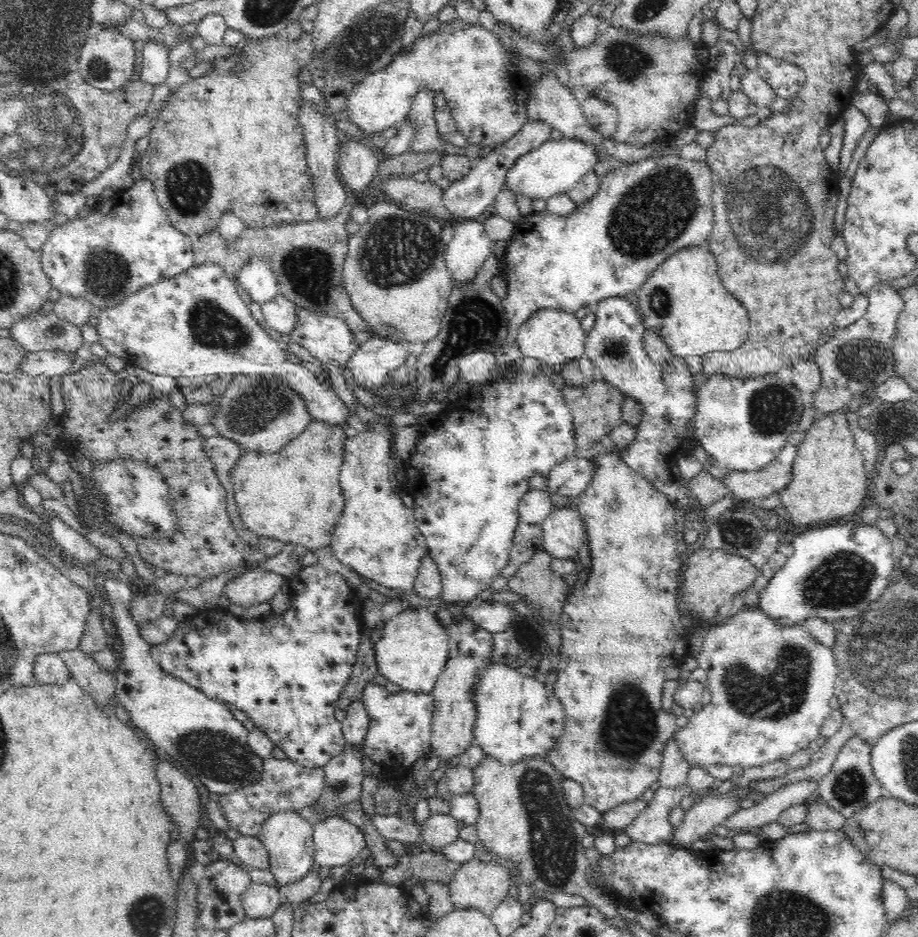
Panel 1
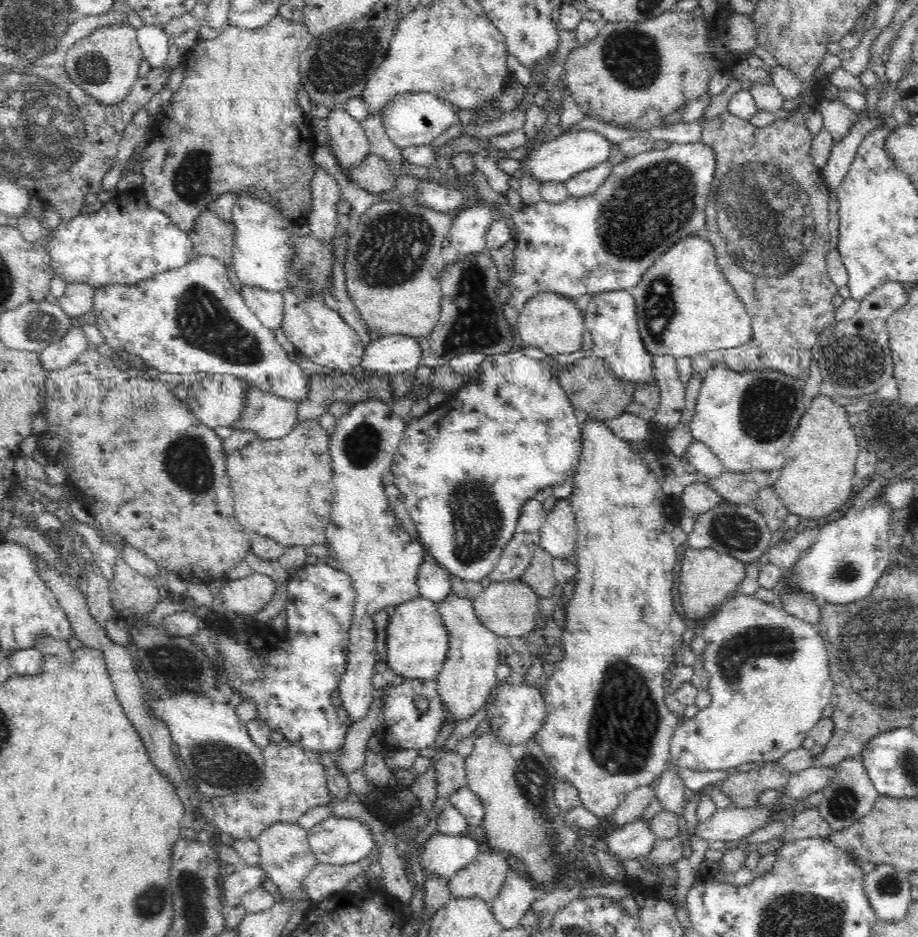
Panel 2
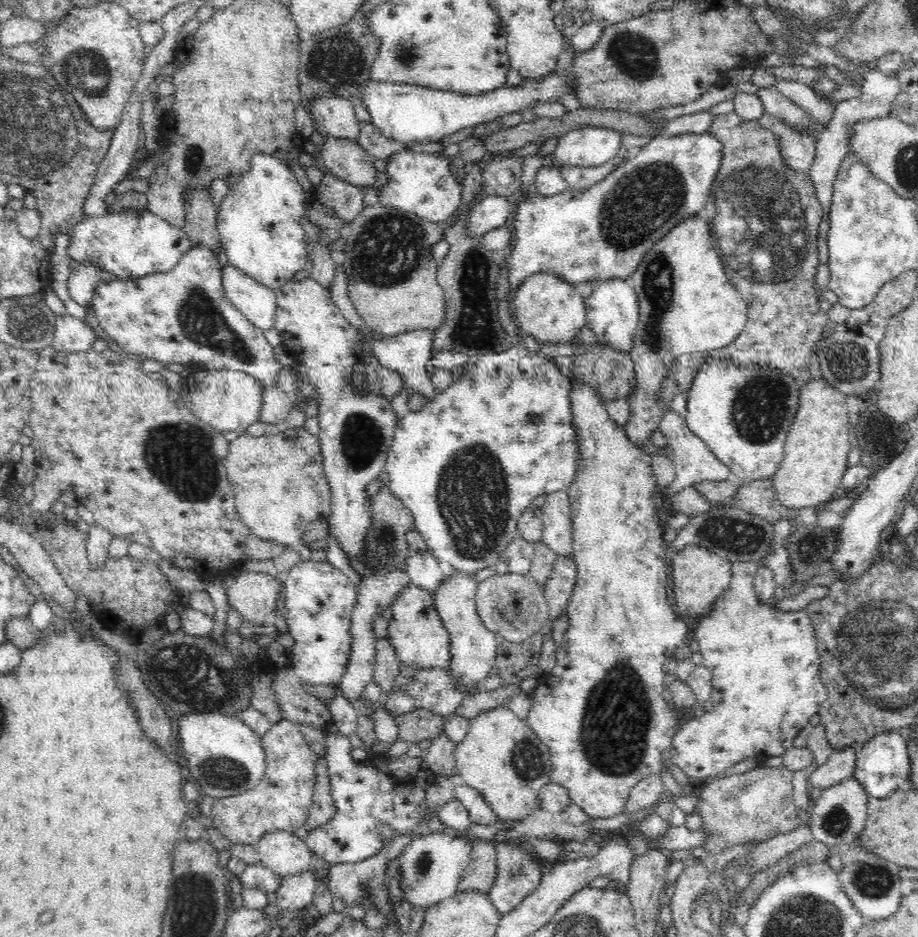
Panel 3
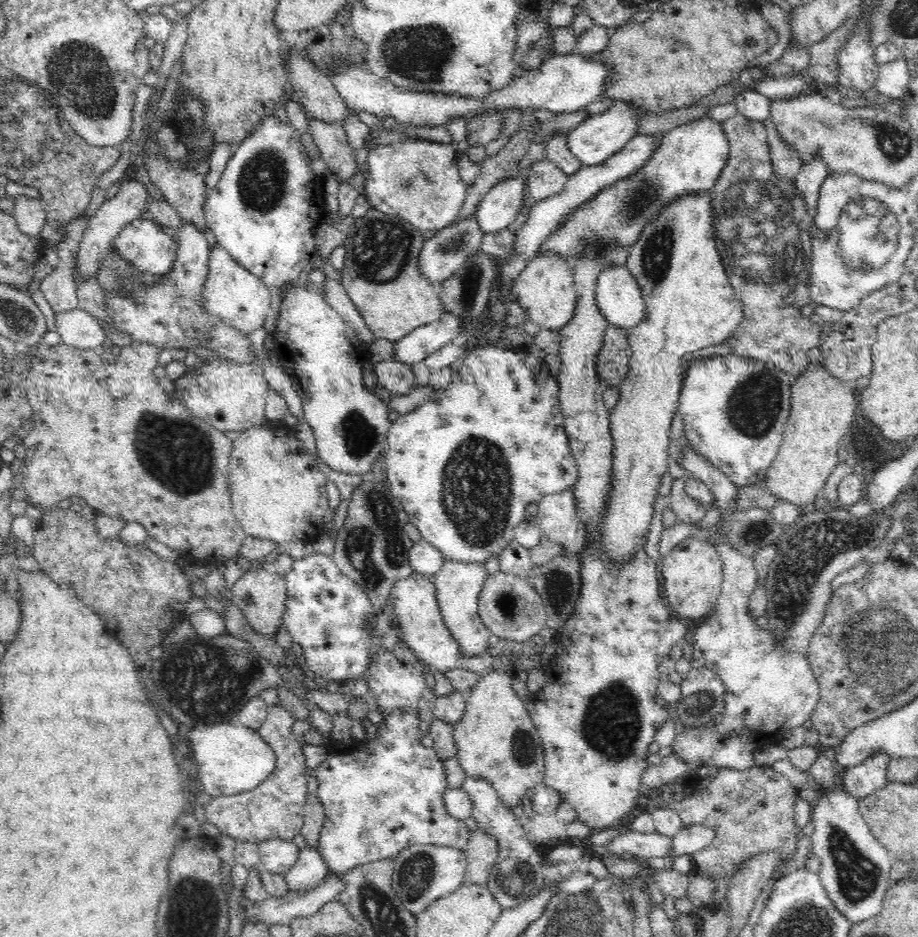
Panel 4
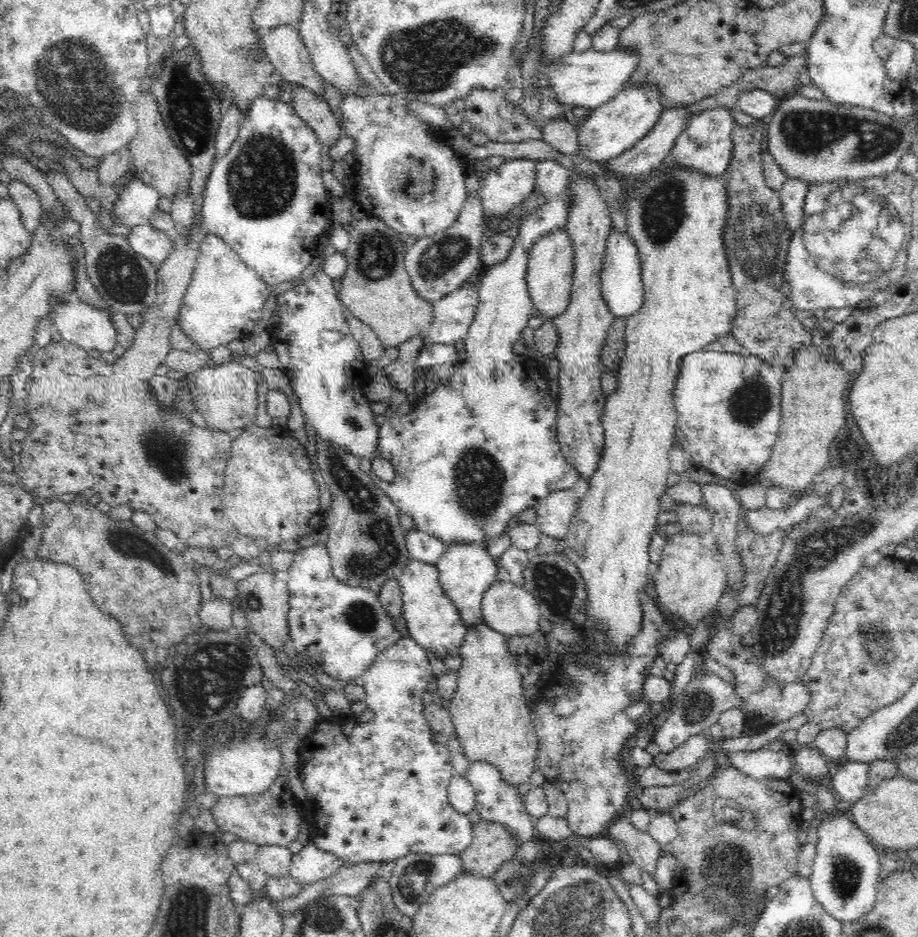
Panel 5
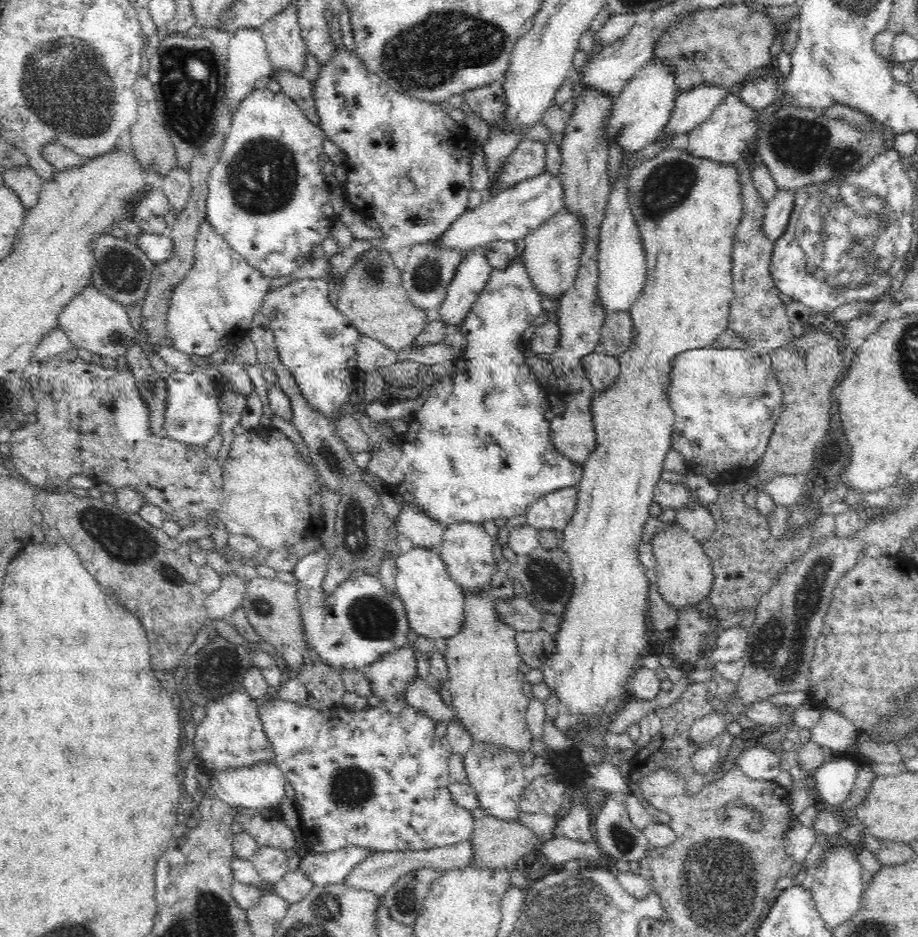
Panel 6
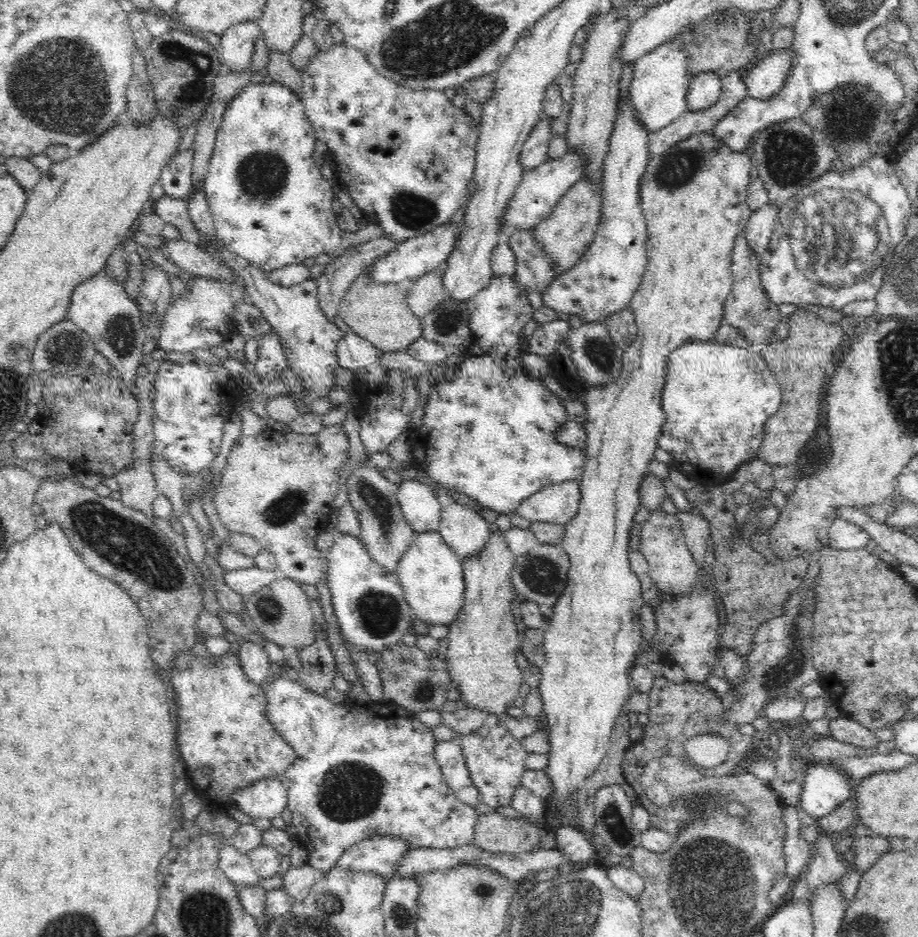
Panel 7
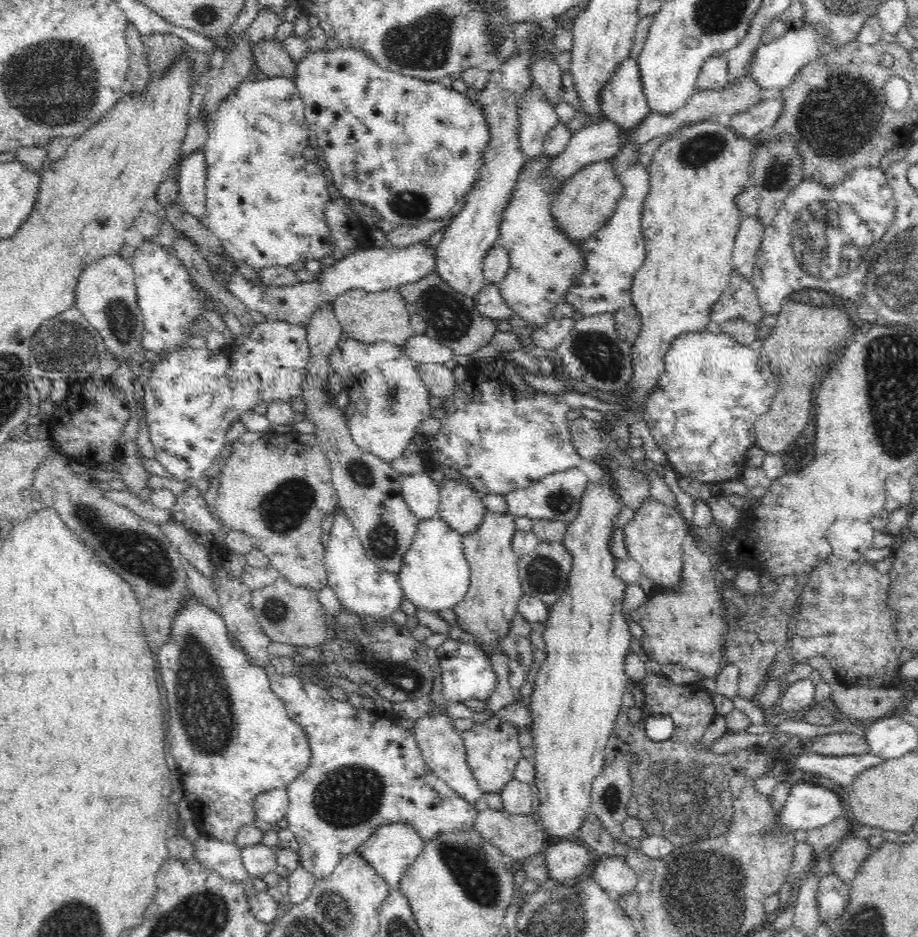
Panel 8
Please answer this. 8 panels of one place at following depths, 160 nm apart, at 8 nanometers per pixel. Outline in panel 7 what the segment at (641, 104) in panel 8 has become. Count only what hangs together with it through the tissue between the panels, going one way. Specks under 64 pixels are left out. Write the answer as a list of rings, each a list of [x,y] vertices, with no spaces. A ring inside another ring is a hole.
[[[627,95],[619,100],[620,108],[612,134],[609,136],[609,149],[603,166],[602,214],[586,253],[565,273],[560,274],[542,294],[542,302],[556,312],[581,316],[584,320],[601,321],[606,316],[624,310],[640,286],[647,265],[647,222],[640,207],[640,184],[649,162],[649,132],[642,127],[634,106]]]

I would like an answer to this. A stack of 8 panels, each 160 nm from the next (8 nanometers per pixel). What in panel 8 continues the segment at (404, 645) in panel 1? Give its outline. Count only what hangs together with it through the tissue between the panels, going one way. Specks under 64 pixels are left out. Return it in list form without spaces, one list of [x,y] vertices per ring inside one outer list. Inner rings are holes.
[[[438,512],[428,520],[422,520],[417,527],[410,548],[402,560],[398,572],[404,598],[416,608],[438,613],[446,608],[453,609],[468,593],[470,563],[463,549],[463,537],[444,523]]]

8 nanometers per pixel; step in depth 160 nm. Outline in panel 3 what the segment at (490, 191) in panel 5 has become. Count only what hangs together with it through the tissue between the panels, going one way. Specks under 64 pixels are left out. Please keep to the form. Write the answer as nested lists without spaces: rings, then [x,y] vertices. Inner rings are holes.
[[[490,195],[474,203],[472,212],[468,216],[466,231],[472,237],[484,236],[487,232],[509,224],[513,215],[514,206],[508,201],[508,197],[502,195]]]

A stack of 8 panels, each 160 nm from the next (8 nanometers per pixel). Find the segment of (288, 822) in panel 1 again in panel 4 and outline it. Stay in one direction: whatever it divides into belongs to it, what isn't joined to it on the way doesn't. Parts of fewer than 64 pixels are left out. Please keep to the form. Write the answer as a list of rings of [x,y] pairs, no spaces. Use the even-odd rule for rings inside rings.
[[[272,838],[257,843],[260,860],[258,870],[285,875],[298,858],[300,848],[293,841]]]

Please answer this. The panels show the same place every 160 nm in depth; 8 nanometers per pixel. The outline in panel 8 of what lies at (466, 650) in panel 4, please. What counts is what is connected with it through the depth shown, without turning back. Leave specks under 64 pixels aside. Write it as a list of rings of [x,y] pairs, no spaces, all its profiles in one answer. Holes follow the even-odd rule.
[[[446,478],[439,486],[440,500],[438,513],[462,537],[476,532],[484,520],[486,509],[478,494],[468,481],[457,482]]]

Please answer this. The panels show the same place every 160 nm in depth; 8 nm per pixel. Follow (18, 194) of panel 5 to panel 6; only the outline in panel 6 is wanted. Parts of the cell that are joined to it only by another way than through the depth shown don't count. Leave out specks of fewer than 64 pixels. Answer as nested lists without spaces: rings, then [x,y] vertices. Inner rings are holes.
[[[31,166],[5,168],[2,175],[5,184],[14,189],[28,212],[36,204],[45,180]]]

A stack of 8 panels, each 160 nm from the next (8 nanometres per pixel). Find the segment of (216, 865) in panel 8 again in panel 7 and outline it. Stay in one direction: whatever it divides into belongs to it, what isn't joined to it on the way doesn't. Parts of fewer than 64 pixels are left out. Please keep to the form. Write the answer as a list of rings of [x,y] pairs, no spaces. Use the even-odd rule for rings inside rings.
[[[229,842],[219,848],[218,856],[219,867],[235,885],[254,885],[261,879],[247,853],[238,851]]]

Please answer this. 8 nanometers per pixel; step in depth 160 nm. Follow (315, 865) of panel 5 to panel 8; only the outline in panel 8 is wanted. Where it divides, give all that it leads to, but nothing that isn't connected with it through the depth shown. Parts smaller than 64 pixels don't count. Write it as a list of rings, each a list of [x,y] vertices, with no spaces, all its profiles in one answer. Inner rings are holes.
[[[388,823],[376,828],[370,838],[361,844],[357,850],[370,866],[380,876],[386,879],[391,890],[399,888],[403,872],[414,862],[415,858],[423,851],[425,842],[414,827],[406,823]]]

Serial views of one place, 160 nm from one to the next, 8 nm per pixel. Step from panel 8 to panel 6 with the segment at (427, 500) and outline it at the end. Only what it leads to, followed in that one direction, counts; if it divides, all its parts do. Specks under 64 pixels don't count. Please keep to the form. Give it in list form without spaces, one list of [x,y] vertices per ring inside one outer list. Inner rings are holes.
[[[403,503],[402,512],[397,517],[397,532],[413,545],[424,548],[440,548],[445,528],[433,520],[420,507]]]

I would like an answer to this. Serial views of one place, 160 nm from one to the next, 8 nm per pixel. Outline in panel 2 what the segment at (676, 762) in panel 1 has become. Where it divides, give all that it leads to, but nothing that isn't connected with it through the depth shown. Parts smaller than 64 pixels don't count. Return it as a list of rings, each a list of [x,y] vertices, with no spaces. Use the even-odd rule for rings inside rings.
[[[672,766],[663,772],[655,783],[655,796],[660,800],[663,810],[680,816],[684,810],[684,781]]]

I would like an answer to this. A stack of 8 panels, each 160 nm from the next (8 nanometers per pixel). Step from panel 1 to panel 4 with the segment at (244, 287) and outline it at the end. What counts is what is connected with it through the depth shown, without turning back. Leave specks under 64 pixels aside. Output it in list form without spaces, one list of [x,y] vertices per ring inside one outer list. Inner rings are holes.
[[[266,116],[254,132],[238,144],[218,184],[208,188],[204,205],[207,227],[215,234],[217,243],[272,289],[296,282],[298,274],[316,254],[314,232],[326,214],[321,176],[310,167],[300,135],[292,123],[282,122],[278,116]]]

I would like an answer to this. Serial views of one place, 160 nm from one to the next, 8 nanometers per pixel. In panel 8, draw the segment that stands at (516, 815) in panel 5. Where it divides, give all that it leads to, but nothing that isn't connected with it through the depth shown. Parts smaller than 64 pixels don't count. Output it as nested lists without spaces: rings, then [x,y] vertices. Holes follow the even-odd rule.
[[[496,716],[477,718],[471,730],[462,732],[461,738],[467,752],[467,763],[484,793],[499,793],[501,788],[514,777],[518,759],[522,757],[518,736],[519,732],[515,726]]]

